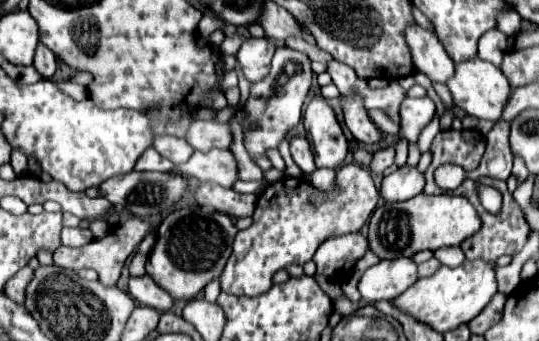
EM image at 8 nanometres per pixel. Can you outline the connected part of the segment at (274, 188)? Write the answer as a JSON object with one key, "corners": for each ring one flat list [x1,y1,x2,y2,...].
{"corners":[[357,164,337,170,343,192,319,192,305,178,281,178,269,184,257,200,253,224,235,236,233,254,221,274,221,290,233,296,261,296,273,286,273,274,291,264,307,264,319,244,333,236,359,232,373,214,379,194,373,176]]}

